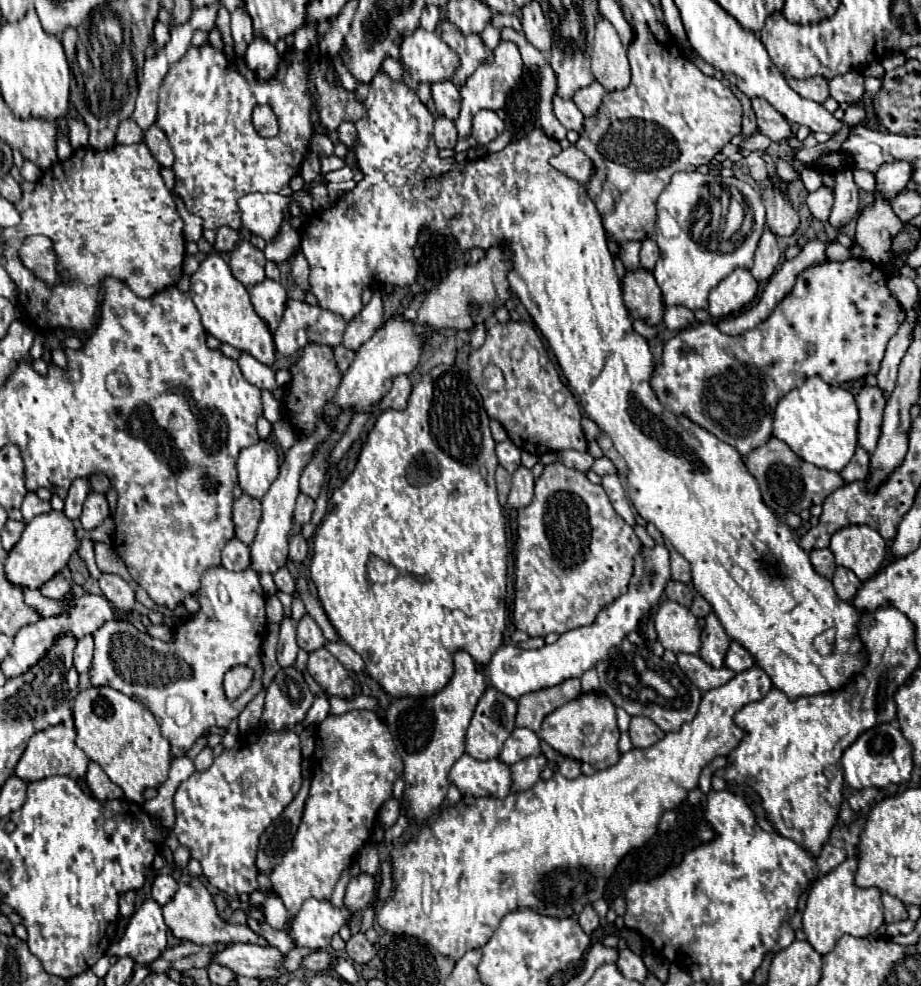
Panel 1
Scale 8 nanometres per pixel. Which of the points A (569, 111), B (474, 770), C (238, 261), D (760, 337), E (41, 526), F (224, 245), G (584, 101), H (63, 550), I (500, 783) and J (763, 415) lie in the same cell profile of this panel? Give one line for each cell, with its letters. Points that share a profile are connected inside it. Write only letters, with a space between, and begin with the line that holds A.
A
B I
C
D J
E H
F
G

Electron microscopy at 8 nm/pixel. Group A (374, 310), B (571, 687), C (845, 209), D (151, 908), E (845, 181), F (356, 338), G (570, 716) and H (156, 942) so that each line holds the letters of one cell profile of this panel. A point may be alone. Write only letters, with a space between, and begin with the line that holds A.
A F
B
C E
D H
G

